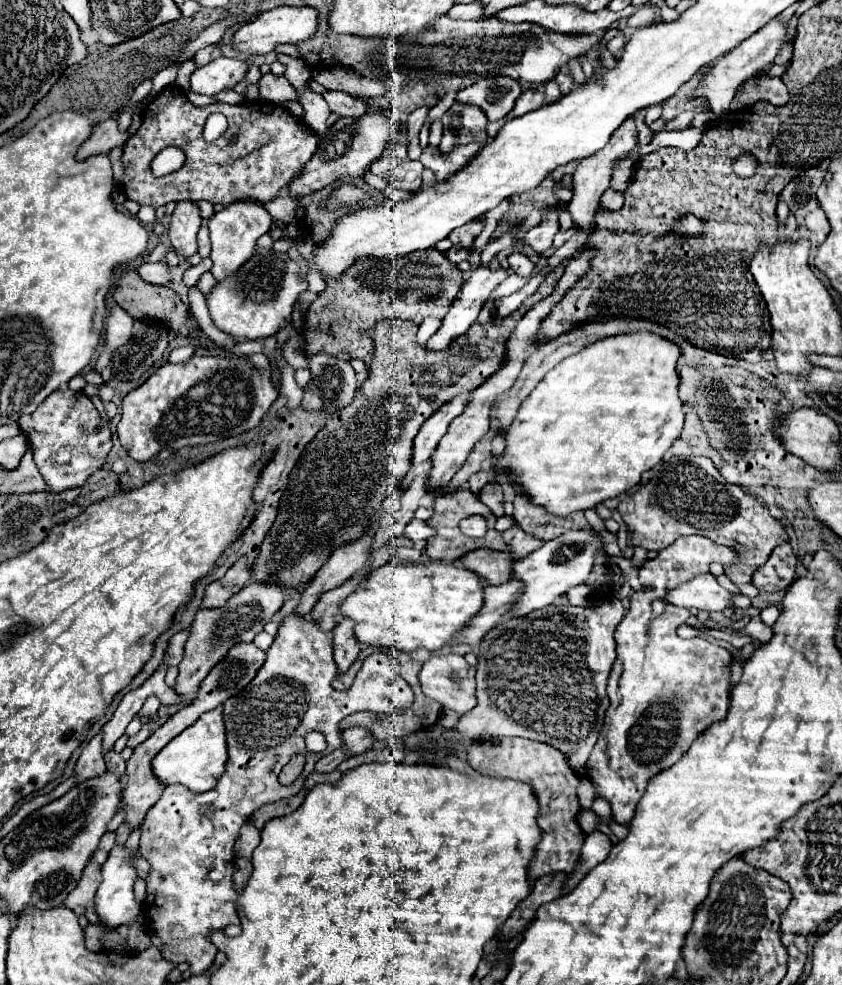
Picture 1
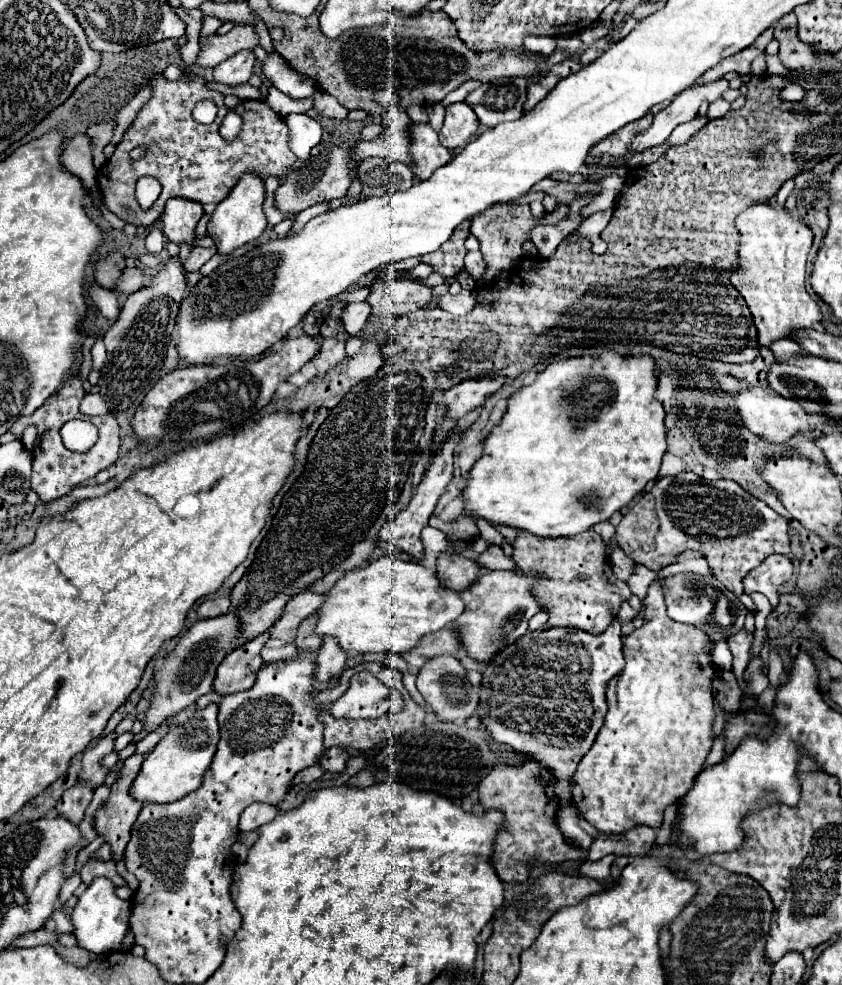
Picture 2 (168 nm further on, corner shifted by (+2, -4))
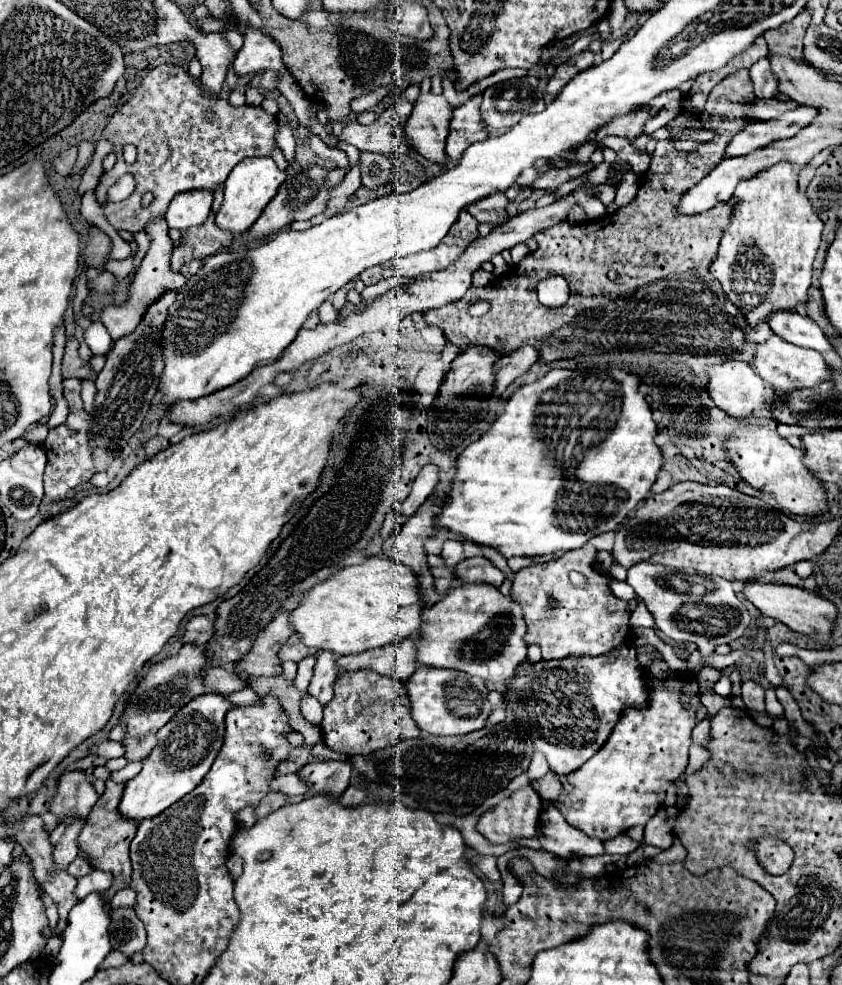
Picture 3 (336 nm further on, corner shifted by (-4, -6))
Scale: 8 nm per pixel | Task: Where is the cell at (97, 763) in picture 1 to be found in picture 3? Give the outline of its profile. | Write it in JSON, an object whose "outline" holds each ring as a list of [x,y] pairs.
{"outline":[[[68,818],[60,826],[56,826],[48,840],[54,848],[52,860],[56,870],[66,870],[68,864],[78,856],[78,846],[76,846],[76,836],[82,830],[84,822],[80,818]]]}

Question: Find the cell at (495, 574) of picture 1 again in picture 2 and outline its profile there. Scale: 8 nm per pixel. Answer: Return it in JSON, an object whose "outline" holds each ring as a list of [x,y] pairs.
{"outline":[[[442,552],[436,562],[436,572],[448,588],[462,592],[464,588],[472,586],[478,580],[478,576],[482,574],[482,568],[472,558],[466,558],[456,552]]]}

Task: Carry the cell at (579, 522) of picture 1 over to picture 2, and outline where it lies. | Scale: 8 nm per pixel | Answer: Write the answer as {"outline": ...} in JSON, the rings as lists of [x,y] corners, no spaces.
{"outline":[[[592,528],[582,534],[570,536],[570,538],[540,538],[540,536],[536,538],[530,532],[518,532],[512,548],[514,548],[514,560],[518,564],[518,570],[522,570],[522,572],[536,570],[536,572],[544,574],[544,580],[540,584],[534,584],[532,590],[538,596],[538,600],[542,602],[544,610],[550,612],[550,620],[548,620],[546,628],[550,628],[550,626],[576,626],[586,632],[600,634],[614,620],[614,616],[620,610],[620,604],[624,600],[628,600],[632,594],[630,588],[626,586],[626,582],[622,582],[614,576],[610,562],[608,562],[608,556],[606,556],[606,544],[604,544],[602,536],[596,534]]]}

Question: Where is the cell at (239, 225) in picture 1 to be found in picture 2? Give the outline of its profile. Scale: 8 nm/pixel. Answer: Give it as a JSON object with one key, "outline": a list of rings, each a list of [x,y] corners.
{"outline":[[[242,176],[238,180],[238,184],[232,188],[232,192],[228,194],[228,198],[224,198],[214,214],[210,216],[210,224],[208,224],[208,234],[212,236],[218,254],[228,256],[232,254],[236,248],[256,240],[264,228],[266,228],[266,216],[262,212],[262,200],[264,200],[264,182],[258,176]]]}

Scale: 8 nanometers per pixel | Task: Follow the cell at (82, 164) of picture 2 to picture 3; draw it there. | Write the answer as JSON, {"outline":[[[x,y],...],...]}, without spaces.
{"outline":[[[68,148],[68,150],[62,152],[60,156],[56,156],[52,164],[54,164],[54,170],[56,170],[58,174],[66,176],[66,174],[70,174],[74,162],[76,162],[76,148]]]}

